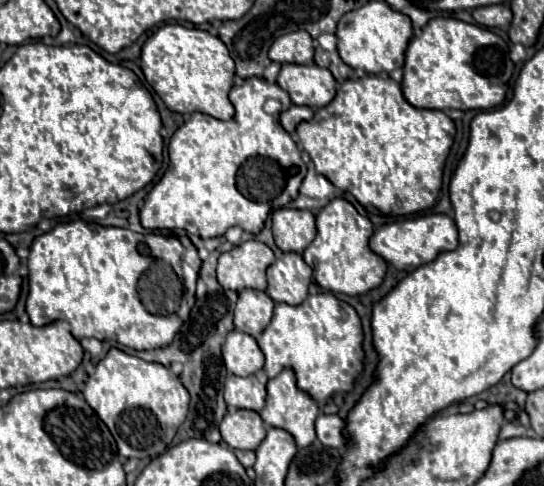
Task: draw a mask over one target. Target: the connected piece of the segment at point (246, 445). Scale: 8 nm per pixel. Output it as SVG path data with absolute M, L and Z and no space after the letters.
M235 408L225 414L219 430L227 446L239 450L257 450L257 446L267 434L267 428L257 412Z

